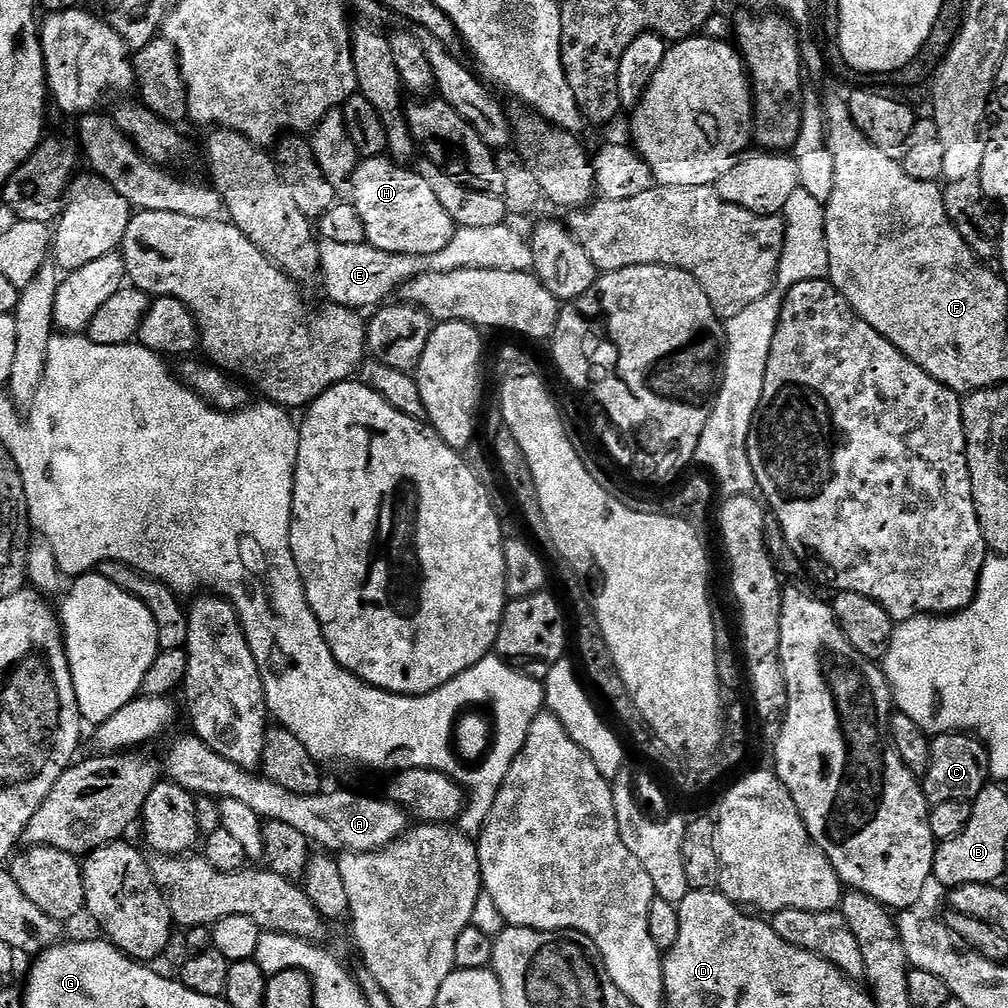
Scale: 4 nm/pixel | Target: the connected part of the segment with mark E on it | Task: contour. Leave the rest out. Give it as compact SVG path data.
M507 223L498 226L489 226L479 230L469 228L456 228L452 234L452 240L442 250L430 257L407 256L406 254L390 254L386 250L378 250L366 242L363 244L347 244L346 242L323 241L320 245L320 274L319 279L324 280L324 288L328 291L327 299L333 304L353 310L375 309L383 305L389 299L388 295L395 293L406 282L410 282L423 272L449 272L450 270L462 270L463 268L489 268L490 270L510 270L511 272L527 272L532 267L532 246L527 239L524 240L508 228Z

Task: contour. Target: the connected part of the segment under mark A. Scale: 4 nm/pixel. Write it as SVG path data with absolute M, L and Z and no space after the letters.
M188 734L185 740L178 741L169 750L166 776L171 783L182 786L196 796L242 802L265 821L286 822L286 826L294 826L294 830L306 834L313 845L321 844L324 847L321 849L332 854L379 852L382 848L389 848L410 828L409 813L387 798L379 800L376 796L359 796L356 792L299 796L286 790L286 786L278 786L263 774L238 766L230 762L230 758L222 758L222 754L210 750L210 746L206 746L194 734Z

